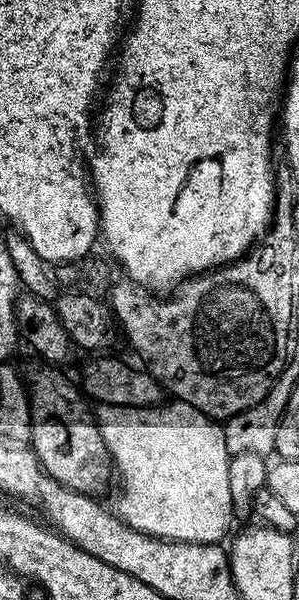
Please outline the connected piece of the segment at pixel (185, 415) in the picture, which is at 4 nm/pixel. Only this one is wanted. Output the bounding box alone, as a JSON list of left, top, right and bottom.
[99,400,234,544]

